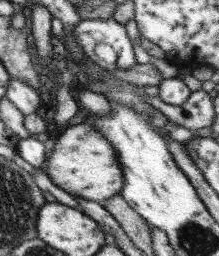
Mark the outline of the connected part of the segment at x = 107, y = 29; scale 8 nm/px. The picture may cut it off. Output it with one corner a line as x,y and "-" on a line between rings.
113,18
82,20
75,27
74,37
84,53
104,70
129,70
137,63
126,27

